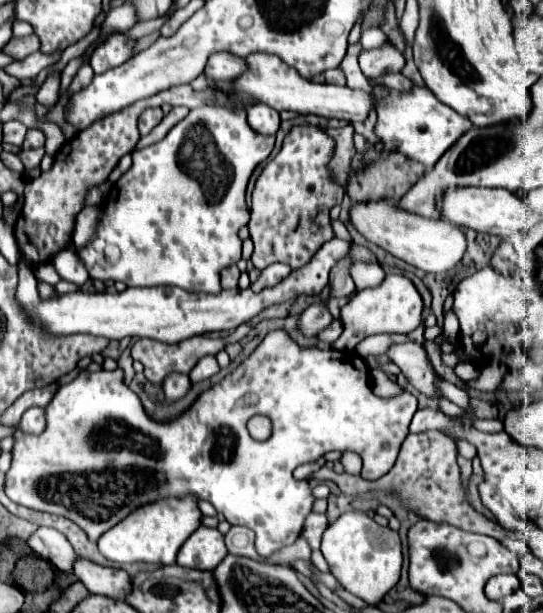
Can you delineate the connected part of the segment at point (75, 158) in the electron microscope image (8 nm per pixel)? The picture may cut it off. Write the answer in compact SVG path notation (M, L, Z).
M177 85L167 91L161 91L159 95L141 99L131 107L109 113L97 119L89 129L83 129L73 139L69 139L61 147L65 151L59 151L55 155L53 167L47 173L41 173L37 179L29 179L25 185L25 205L22 206L19 219L15 223L15 237L23 257L31 265L39 265L43 261L49 261L57 251L69 245L71 231L75 225L75 215L83 209L85 193L93 185L103 183L113 171L113 167L119 163L119 159L137 147L139 143L137 121L145 109L161 107L163 103L185 105L189 109L195 109L201 103L205 103L205 99L207 97L203 91L197 93L189 85Z

